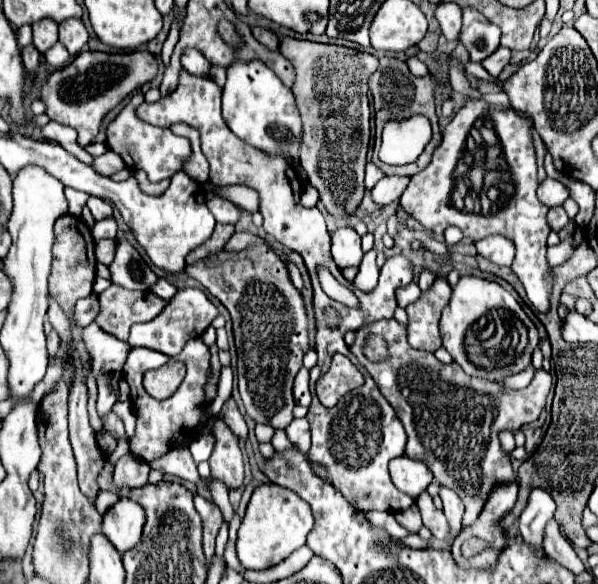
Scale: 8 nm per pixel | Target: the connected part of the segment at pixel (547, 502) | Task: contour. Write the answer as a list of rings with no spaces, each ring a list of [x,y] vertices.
[[[533,489],[529,495],[529,503],[519,517],[519,531],[523,541],[535,551],[543,549],[543,535],[547,523],[555,515],[555,501],[549,491]]]

